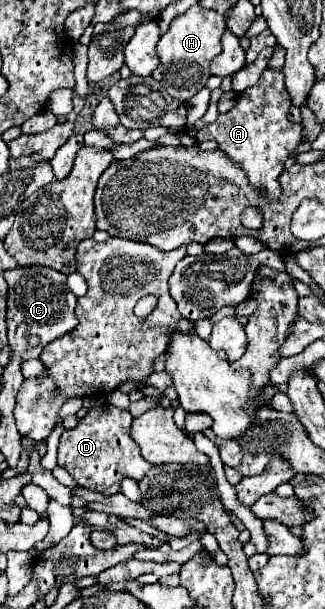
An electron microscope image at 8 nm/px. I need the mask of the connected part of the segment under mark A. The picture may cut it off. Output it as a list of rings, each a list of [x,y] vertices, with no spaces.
[[[266,68],[260,80],[252,88],[240,94],[238,102],[230,112],[220,114],[216,122],[208,124],[196,134],[196,142],[202,140],[218,142],[218,148],[244,168],[252,186],[266,190],[268,200],[280,196],[278,176],[284,170],[284,162],[288,160],[290,152],[300,144],[300,132],[302,132],[300,123],[288,120],[291,101],[285,88],[284,78],[281,69]]]

